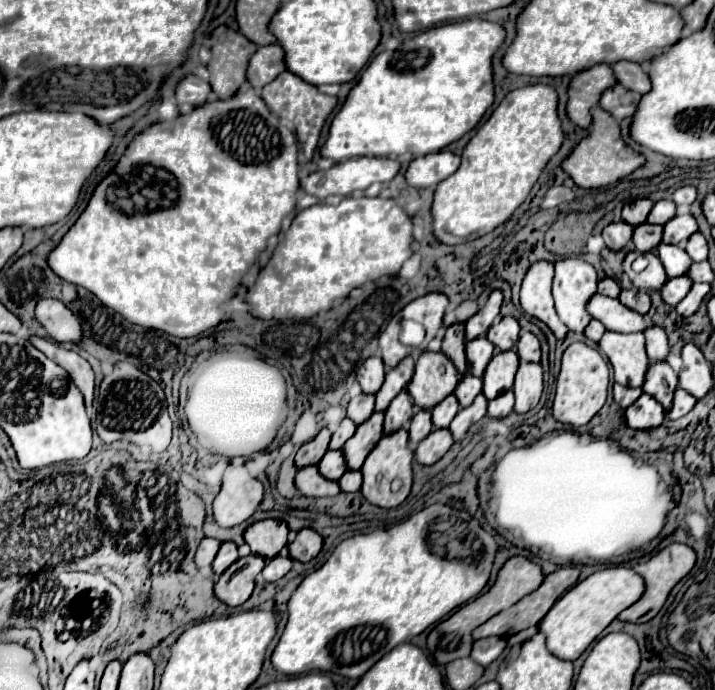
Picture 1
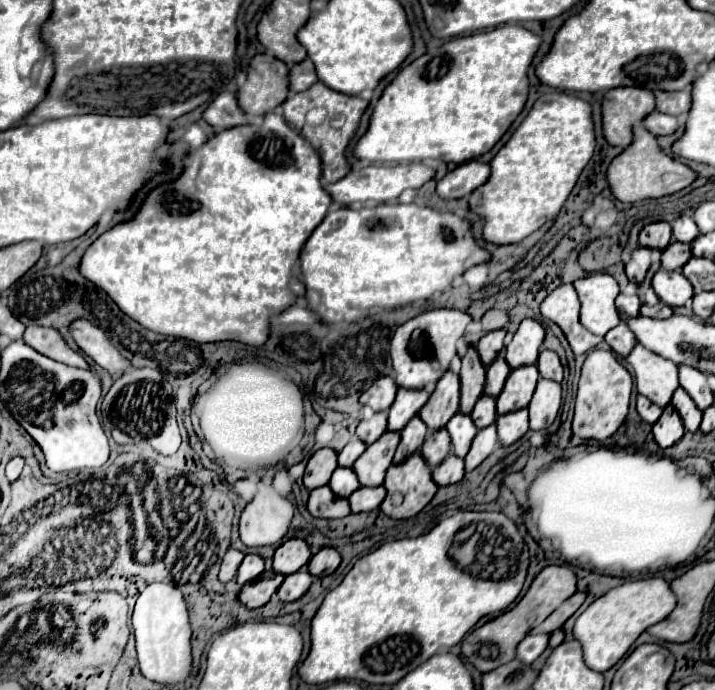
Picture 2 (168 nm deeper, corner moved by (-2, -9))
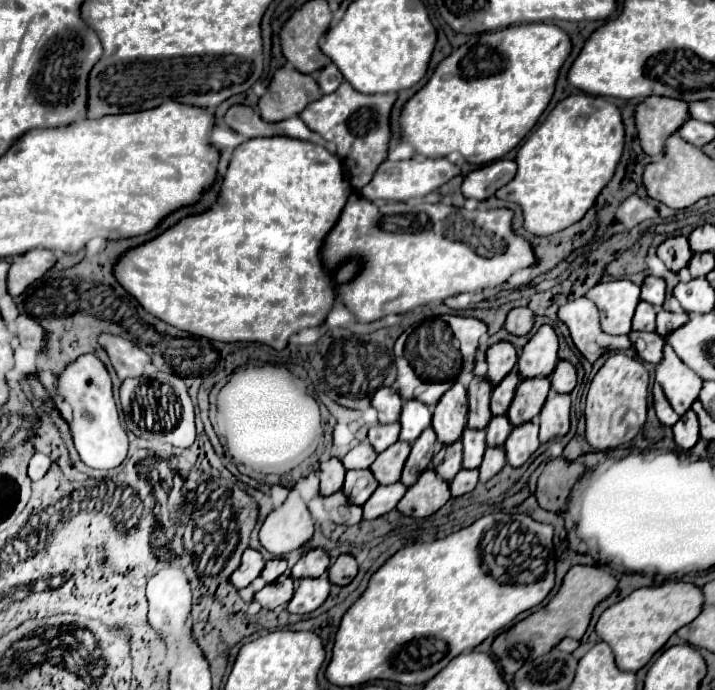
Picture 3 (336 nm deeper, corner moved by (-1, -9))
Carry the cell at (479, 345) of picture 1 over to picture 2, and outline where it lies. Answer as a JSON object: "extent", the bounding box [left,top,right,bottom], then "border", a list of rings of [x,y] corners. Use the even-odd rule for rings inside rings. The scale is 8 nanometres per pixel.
{"extent":[484,357,508,397],"border":[[[500,357],[496,359],[496,363],[492,363],[492,367],[486,367],[486,385],[484,385],[484,393],[486,395],[492,395],[492,397],[498,397],[502,387],[504,387],[504,381],[508,377],[508,363]]]}

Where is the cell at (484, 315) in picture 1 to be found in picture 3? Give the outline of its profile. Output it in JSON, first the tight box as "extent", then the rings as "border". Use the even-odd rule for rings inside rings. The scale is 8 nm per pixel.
{"extent":[487,341,517,385],"border":[[[501,341],[489,347],[487,351],[487,363],[489,363],[489,371],[487,371],[487,381],[491,385],[501,383],[505,375],[509,375],[509,371],[513,371],[513,367],[517,365],[517,351],[511,343]]]}

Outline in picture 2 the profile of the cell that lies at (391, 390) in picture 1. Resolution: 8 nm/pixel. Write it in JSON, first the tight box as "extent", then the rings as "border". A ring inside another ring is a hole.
{"extent":[388,385,432,431],"border":[[[432,385],[416,389],[416,391],[404,389],[404,387],[398,389],[396,399],[388,411],[388,429],[400,431],[420,411],[420,407],[428,401],[430,389],[432,389]]]}

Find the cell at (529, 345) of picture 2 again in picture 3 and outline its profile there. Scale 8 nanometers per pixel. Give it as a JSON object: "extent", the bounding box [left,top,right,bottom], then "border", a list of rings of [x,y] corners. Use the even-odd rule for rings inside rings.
{"extent":[519,325,557,379],"border":[[[543,325],[541,329],[535,331],[531,341],[523,347],[523,353],[519,357],[519,375],[523,379],[533,379],[533,377],[549,377],[551,371],[557,367],[557,335],[553,327]]]}

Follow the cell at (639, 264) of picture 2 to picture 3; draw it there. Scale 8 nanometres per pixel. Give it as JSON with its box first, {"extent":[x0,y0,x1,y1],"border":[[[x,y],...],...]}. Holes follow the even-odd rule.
{"extent":[641,277,667,307],"border":[[[647,277],[643,287],[641,287],[641,299],[655,305],[655,307],[663,307],[665,303],[665,295],[667,295],[667,285],[663,279],[659,277]]]}

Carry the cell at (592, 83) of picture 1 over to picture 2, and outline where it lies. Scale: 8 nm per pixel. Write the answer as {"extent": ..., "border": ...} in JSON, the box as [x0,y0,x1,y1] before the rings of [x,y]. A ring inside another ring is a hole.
{"extent":[602,87,654,147],"border":[[[614,87],[602,99],[602,133],[610,145],[626,147],[632,141],[632,125],[654,109],[652,91],[640,87]]]}

